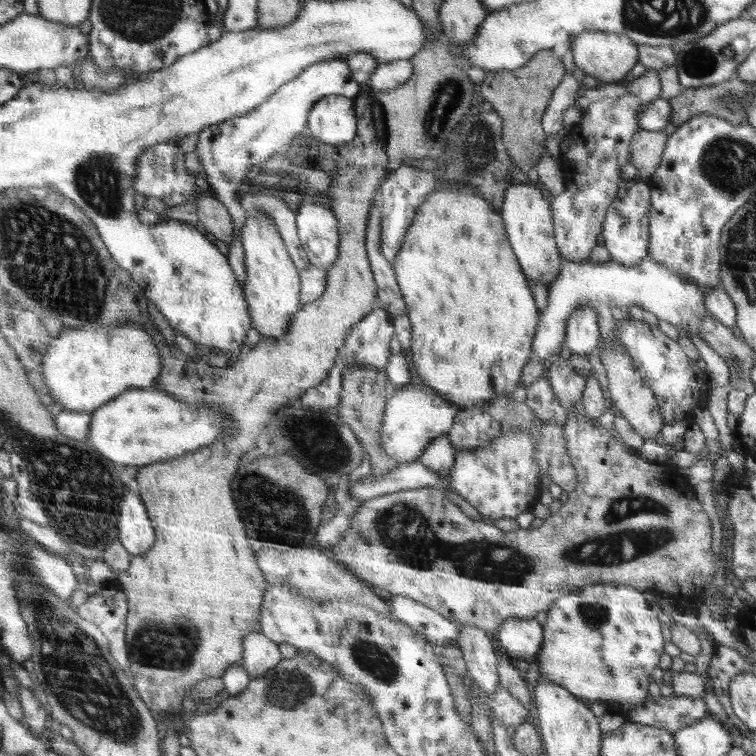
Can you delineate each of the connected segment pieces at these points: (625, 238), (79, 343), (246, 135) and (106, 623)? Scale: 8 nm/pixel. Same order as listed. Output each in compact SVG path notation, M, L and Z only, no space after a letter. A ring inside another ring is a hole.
M624 179L617 192L617 198L613 200L605 216L605 224L601 231L612 261L636 265L647 255L651 208L651 190L646 181Z
M124 322L112 328L64 329L52 338L41 373L56 404L74 412L93 413L130 389L152 387L162 367L154 337L142 325Z
M333 58L318 64L313 64L297 79L293 79L270 96L266 103L257 107L253 112L240 117L226 120L217 126L207 127L200 132L196 154L202 164L201 178L207 188L227 208L232 225L234 225L233 241L229 248L229 263L241 282L245 285L245 254L242 244L242 225L245 224L248 212L244 211L238 197L237 188L246 180L248 172L252 171L257 164L268 161L272 155L280 153L287 154L290 145L298 140L302 130L308 126L309 113L317 105L318 100L327 95L341 95L356 98L361 90L361 83L354 81L353 73L346 59Z
M118 583L112 588L102 589L90 596L88 601L78 607L78 612L85 620L90 621L102 631L102 635L108 638L111 654L114 660L128 672L128 653L125 644L126 620L127 620L128 598L124 593L124 588Z

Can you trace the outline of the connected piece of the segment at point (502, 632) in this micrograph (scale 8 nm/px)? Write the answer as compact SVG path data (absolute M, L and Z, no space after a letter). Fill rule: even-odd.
M535 618L507 619L493 636L502 655L510 660L525 660L534 666L535 655L545 640L545 630Z

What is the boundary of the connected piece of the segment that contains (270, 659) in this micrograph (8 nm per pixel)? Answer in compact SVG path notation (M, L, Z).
M256 633L245 639L241 665L247 670L251 679L257 679L266 674L282 659L278 643L274 643L269 637Z

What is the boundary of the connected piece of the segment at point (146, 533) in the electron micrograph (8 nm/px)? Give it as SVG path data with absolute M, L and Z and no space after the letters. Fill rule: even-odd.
M127 489L120 505L119 541L131 557L145 555L156 542L156 528L144 501L135 490Z

